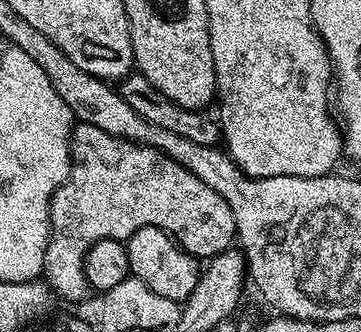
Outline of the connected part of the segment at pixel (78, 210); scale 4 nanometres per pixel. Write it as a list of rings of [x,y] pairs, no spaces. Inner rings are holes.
[[[78,123],[73,129],[69,146],[71,167],[69,178],[60,184],[49,202],[49,245],[45,255],[43,276],[54,289],[73,300],[81,300],[90,295],[91,289],[85,277],[87,250],[100,240],[128,240],[135,230],[155,226],[177,241],[184,252],[198,258],[208,258],[223,250],[234,247],[237,231],[231,206],[211,190],[211,186],[199,182],[191,170],[187,170],[154,148],[133,144],[130,140],[107,134],[99,126]]]

